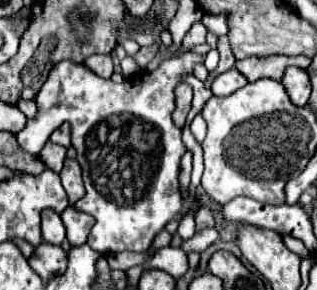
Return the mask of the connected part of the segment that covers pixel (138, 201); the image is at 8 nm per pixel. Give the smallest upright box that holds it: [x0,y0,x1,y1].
[16,51,206,253]

